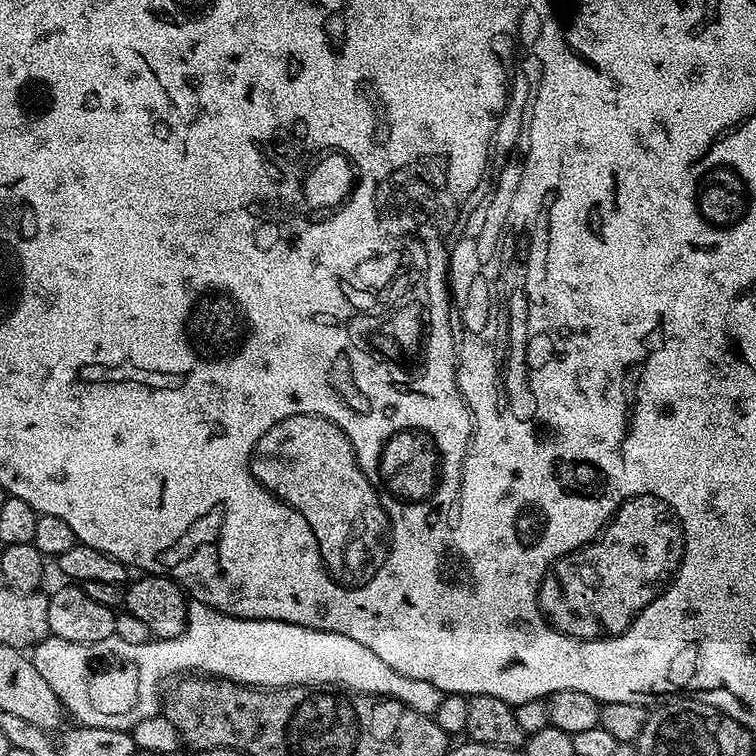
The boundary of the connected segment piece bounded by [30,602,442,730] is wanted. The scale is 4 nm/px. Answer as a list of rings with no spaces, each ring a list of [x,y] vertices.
[[[199,602],[189,603],[188,621],[182,630],[182,634],[178,634],[169,640],[157,640],[153,638],[145,642],[142,646],[134,646],[130,642],[122,642],[122,638],[114,635],[106,638],[102,642],[83,644],[82,642],[66,642],[66,638],[58,638],[50,634],[44,641],[31,649],[30,659],[34,667],[38,670],[38,674],[42,674],[42,678],[46,678],[46,682],[50,682],[50,690],[54,690],[54,694],[58,694],[60,703],[64,705],[67,715],[69,717],[73,716],[73,721],[76,724],[106,726],[110,730],[131,730],[135,728],[138,722],[157,715],[162,708],[162,692],[160,696],[160,687],[164,683],[167,685],[169,681],[179,677],[181,674],[207,674],[217,678],[233,680],[236,684],[246,684],[249,688],[289,688],[295,684],[298,686],[335,686],[337,689],[347,690],[348,692],[364,692],[367,696],[389,696],[391,700],[402,702],[406,706],[410,706],[414,711],[425,714],[434,714],[438,710],[442,695],[437,688],[430,686],[430,682],[422,682],[418,678],[406,678],[406,674],[398,674],[398,670],[390,670],[390,666],[386,666],[386,662],[382,662],[382,658],[378,658],[378,654],[373,654],[368,647],[362,646],[362,642],[354,642],[354,638],[346,638],[346,634],[323,632],[317,628],[303,628],[297,624],[287,624],[281,620],[243,620],[237,616],[228,616],[224,612],[214,610],[210,606]]]

